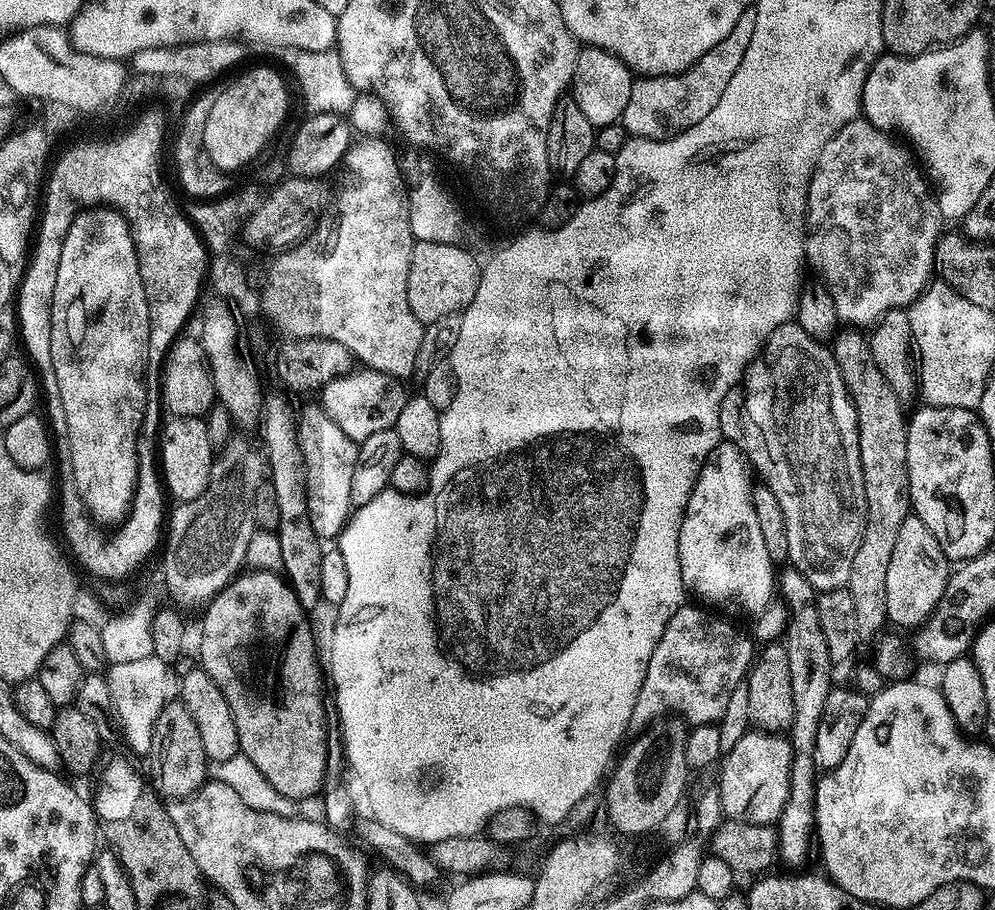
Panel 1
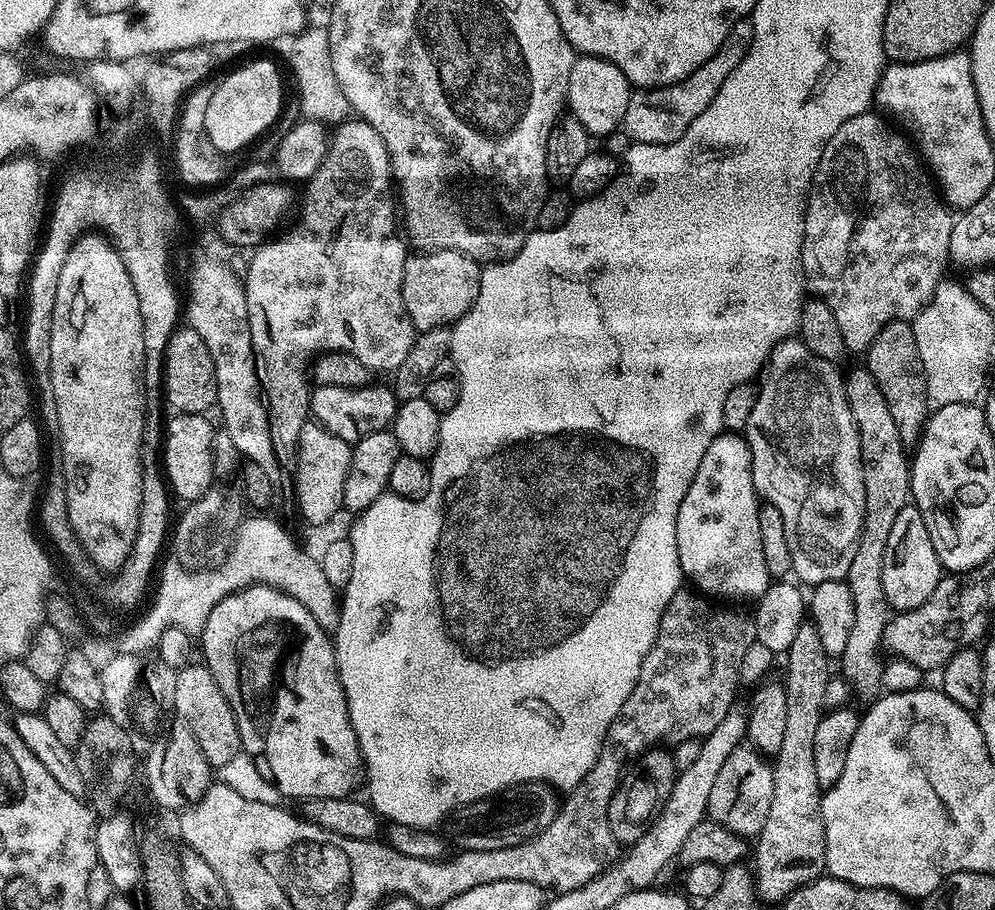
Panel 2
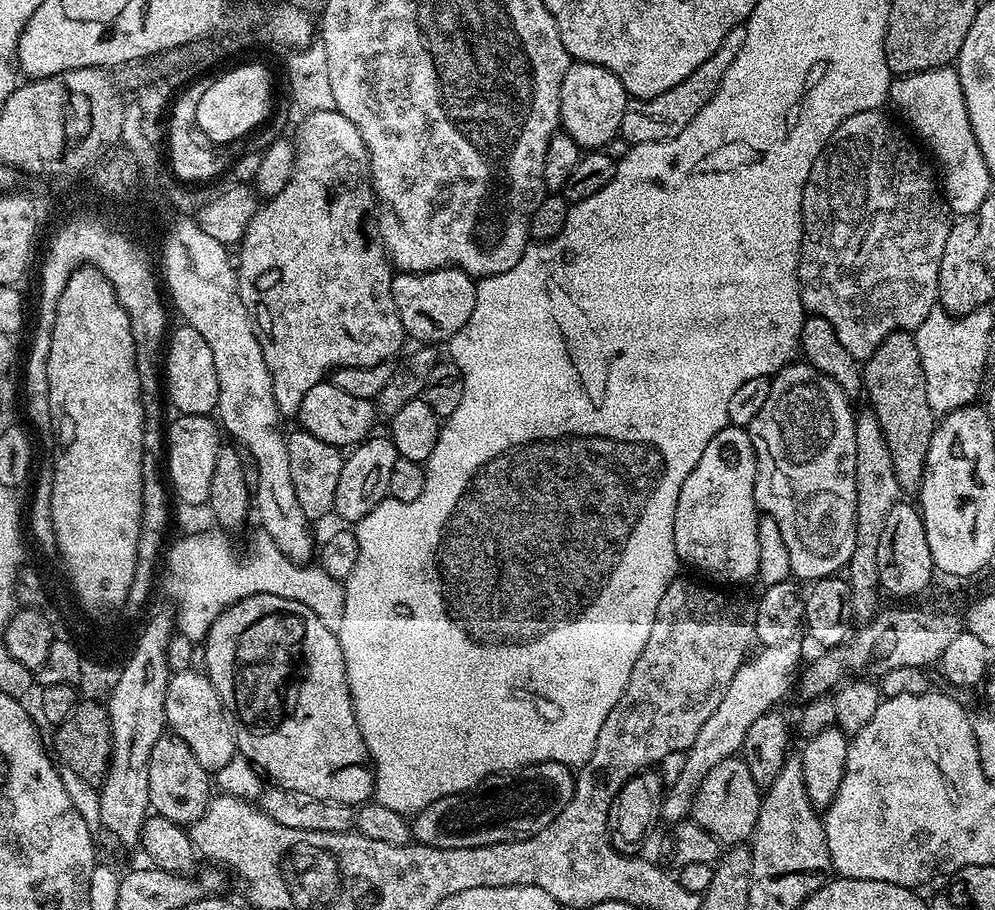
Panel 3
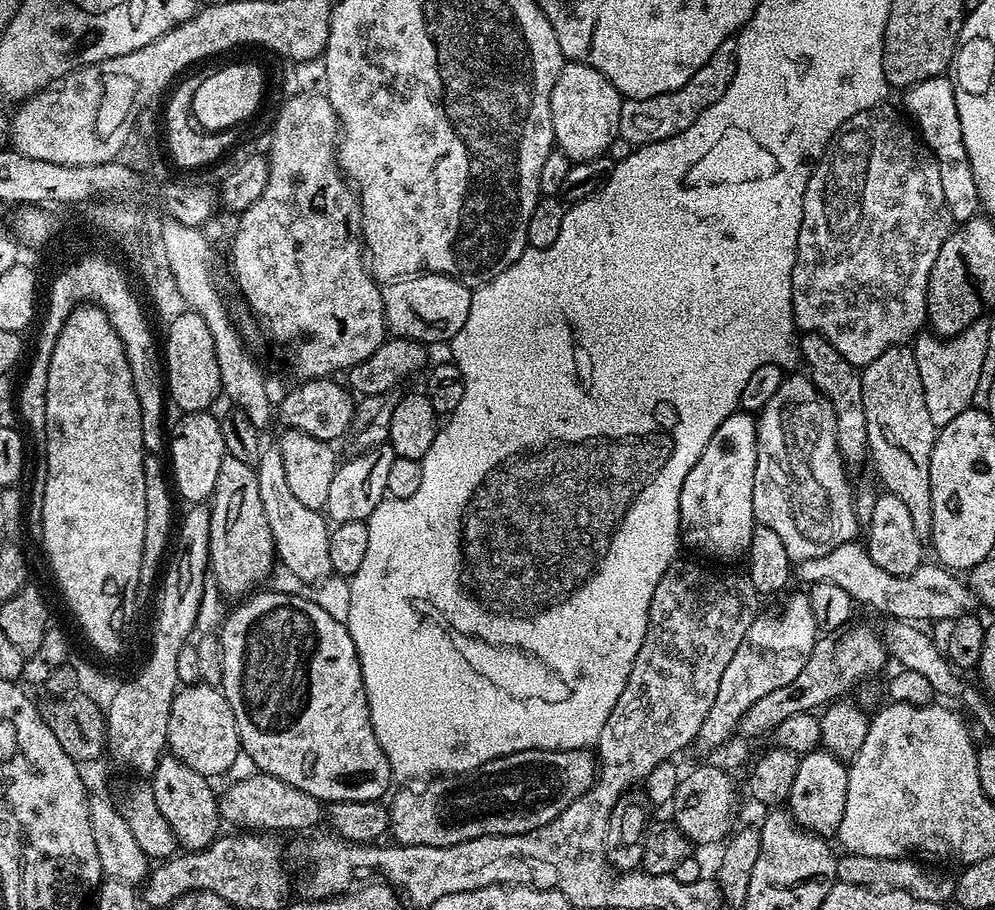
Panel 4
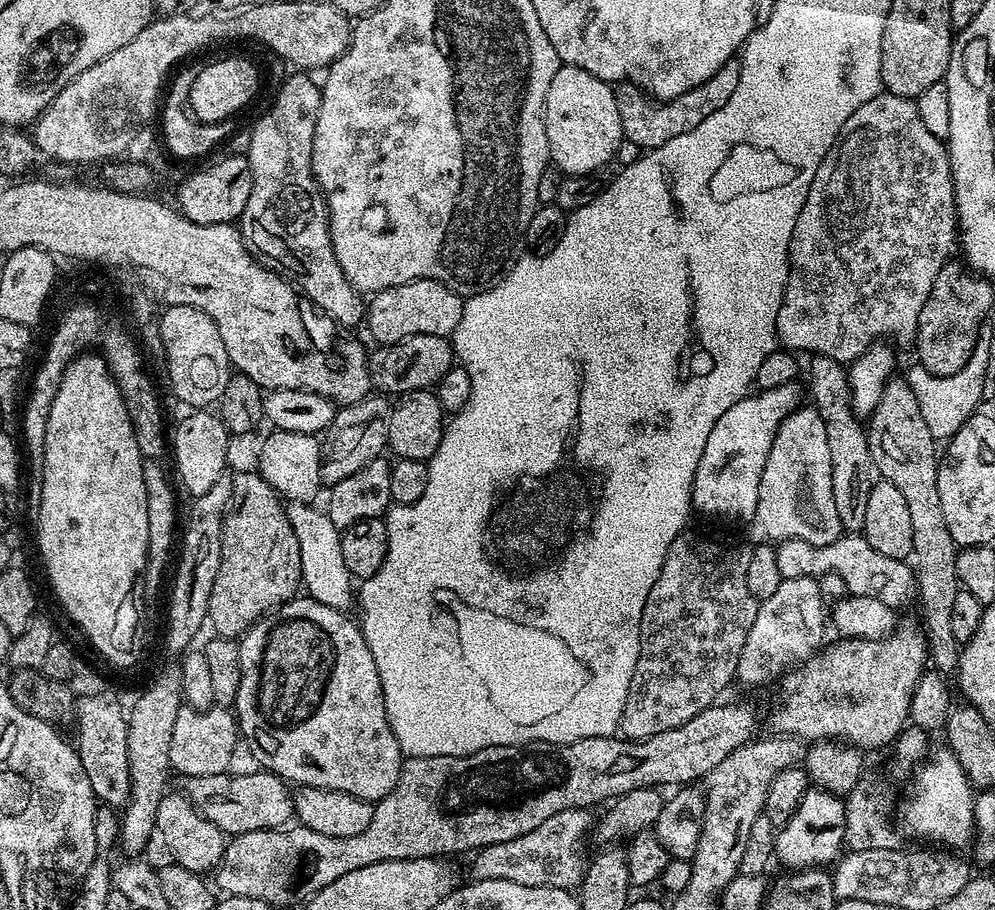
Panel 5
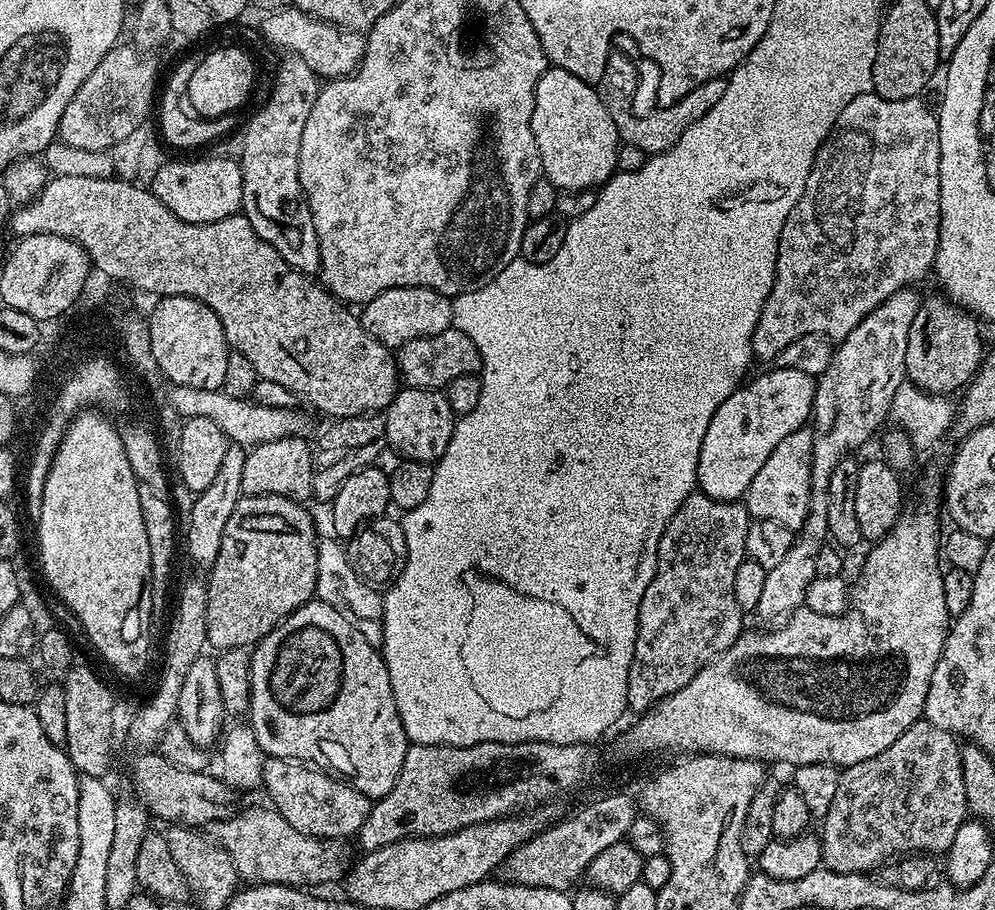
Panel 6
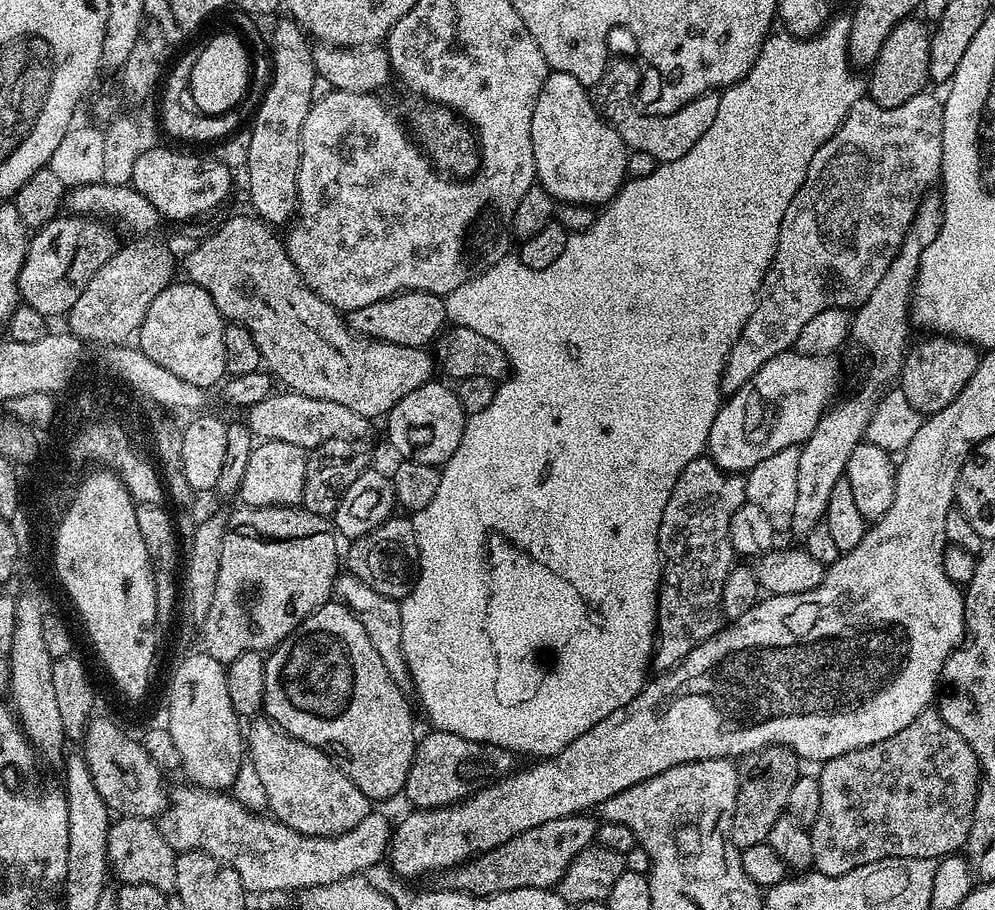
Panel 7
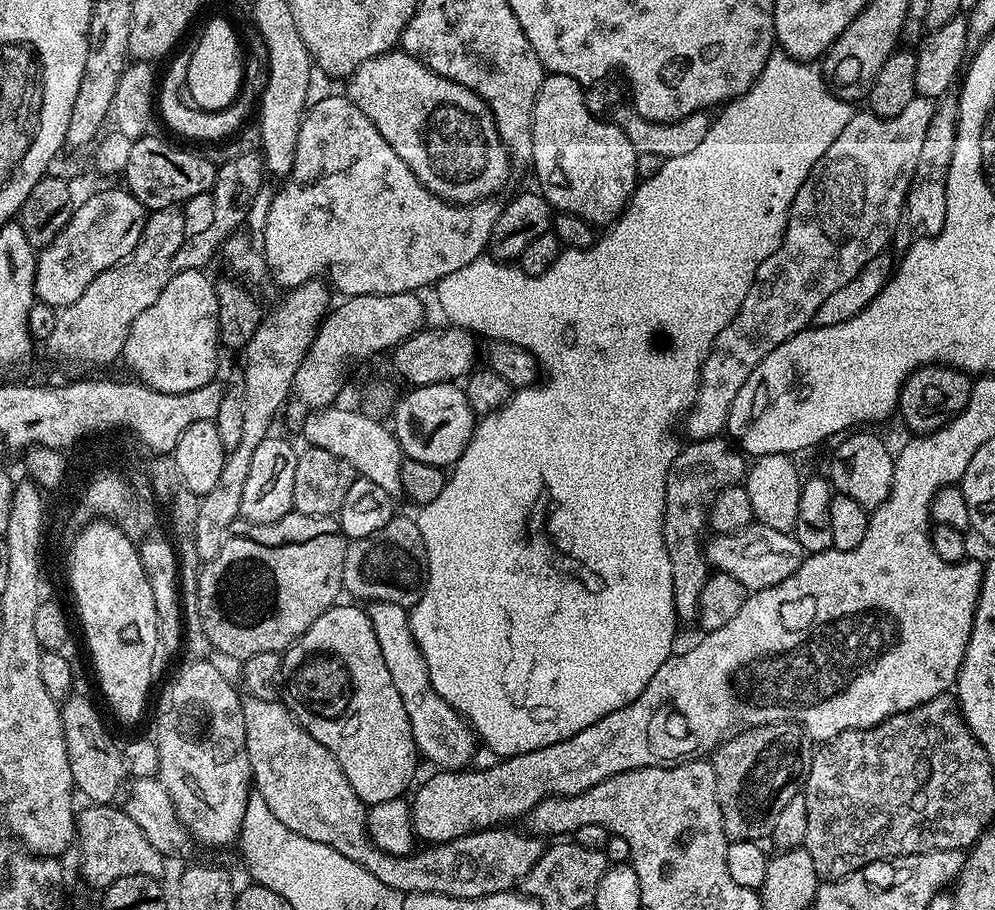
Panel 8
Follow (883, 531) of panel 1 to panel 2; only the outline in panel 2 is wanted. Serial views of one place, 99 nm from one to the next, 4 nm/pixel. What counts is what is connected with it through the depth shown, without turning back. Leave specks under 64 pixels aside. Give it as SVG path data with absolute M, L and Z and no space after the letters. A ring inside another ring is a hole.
M867 366L852 368L846 372L844 393L860 439L866 510L864 525L846 577L850 594L854 597L854 626L850 629L846 650L839 656L838 664L844 667L842 675L857 697L876 698L882 692L885 661L880 660L880 652L882 653L884 631L894 615L886 602L886 590L882 590L882 557L886 554L890 530L898 519L898 510L902 510L902 506L910 502L912 469L909 453L898 434L898 426L894 426L894 418L890 415L890 406L886 404L886 398L882 396L882 390L878 390L878 382L874 382L874 374L870 374Z

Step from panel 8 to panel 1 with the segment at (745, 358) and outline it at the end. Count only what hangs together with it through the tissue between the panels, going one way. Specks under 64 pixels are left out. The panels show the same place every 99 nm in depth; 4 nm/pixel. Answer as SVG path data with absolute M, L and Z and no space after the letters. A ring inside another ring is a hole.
M863 118L851 120L846 126L842 126L842 130L838 130L838 134L834 134L834 138L830 138L830 142L826 142L826 150L822 150L822 158L818 158L818 166L810 178L808 187L808 214L804 238L804 254L807 263L810 265L811 271L813 268L820 275L817 276L819 283L824 284L826 290L830 290L830 298L834 298L834 306L838 306L840 321L860 330L875 325L876 321L882 318L882 314L886 314L894 308L907 308L924 293L934 276L934 250L946 224L921 165L917 163L913 153L903 143L895 144L892 140L895 139L889 133L878 130L868 120Z

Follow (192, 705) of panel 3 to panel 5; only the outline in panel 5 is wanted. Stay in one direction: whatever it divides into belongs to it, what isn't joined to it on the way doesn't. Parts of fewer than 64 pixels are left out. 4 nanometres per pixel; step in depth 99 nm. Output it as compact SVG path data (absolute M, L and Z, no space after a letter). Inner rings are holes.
M182 706L174 718L174 734L170 734L168 763L180 771L181 777L209 776L228 771L230 758L237 751L238 720L227 707L193 708Z

